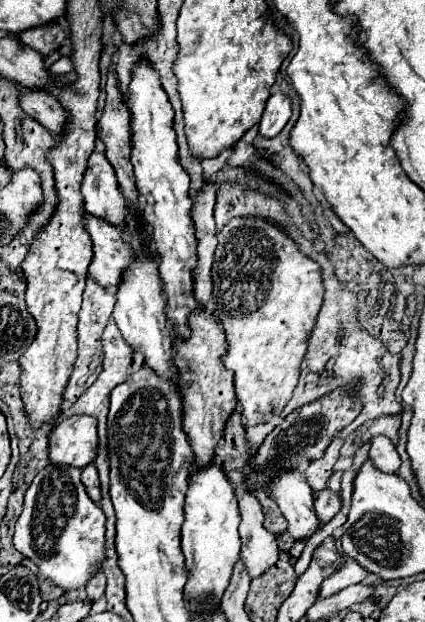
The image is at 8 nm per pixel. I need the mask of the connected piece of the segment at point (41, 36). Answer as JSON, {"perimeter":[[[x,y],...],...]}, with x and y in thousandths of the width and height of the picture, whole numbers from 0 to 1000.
{"perimeter":[[[113,39],[104,45],[75,45],[47,55],[47,64],[94,84],[99,90],[113,90],[118,84],[136,80],[146,68],[155,64],[155,55],[146,51],[141,39]]]}

